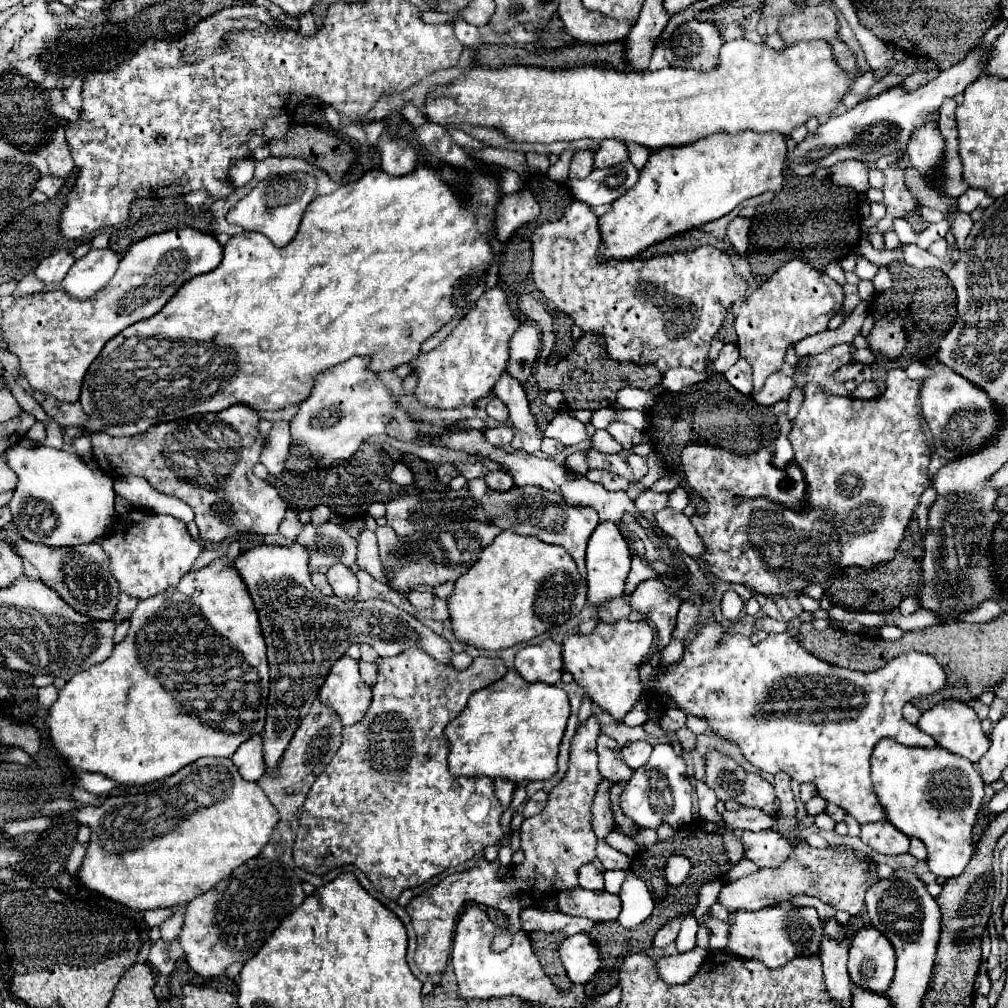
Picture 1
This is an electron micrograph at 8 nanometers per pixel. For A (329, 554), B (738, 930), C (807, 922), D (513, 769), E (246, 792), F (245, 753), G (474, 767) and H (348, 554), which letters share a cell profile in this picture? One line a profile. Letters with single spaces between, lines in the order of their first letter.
A H
B C
D G
E
F

